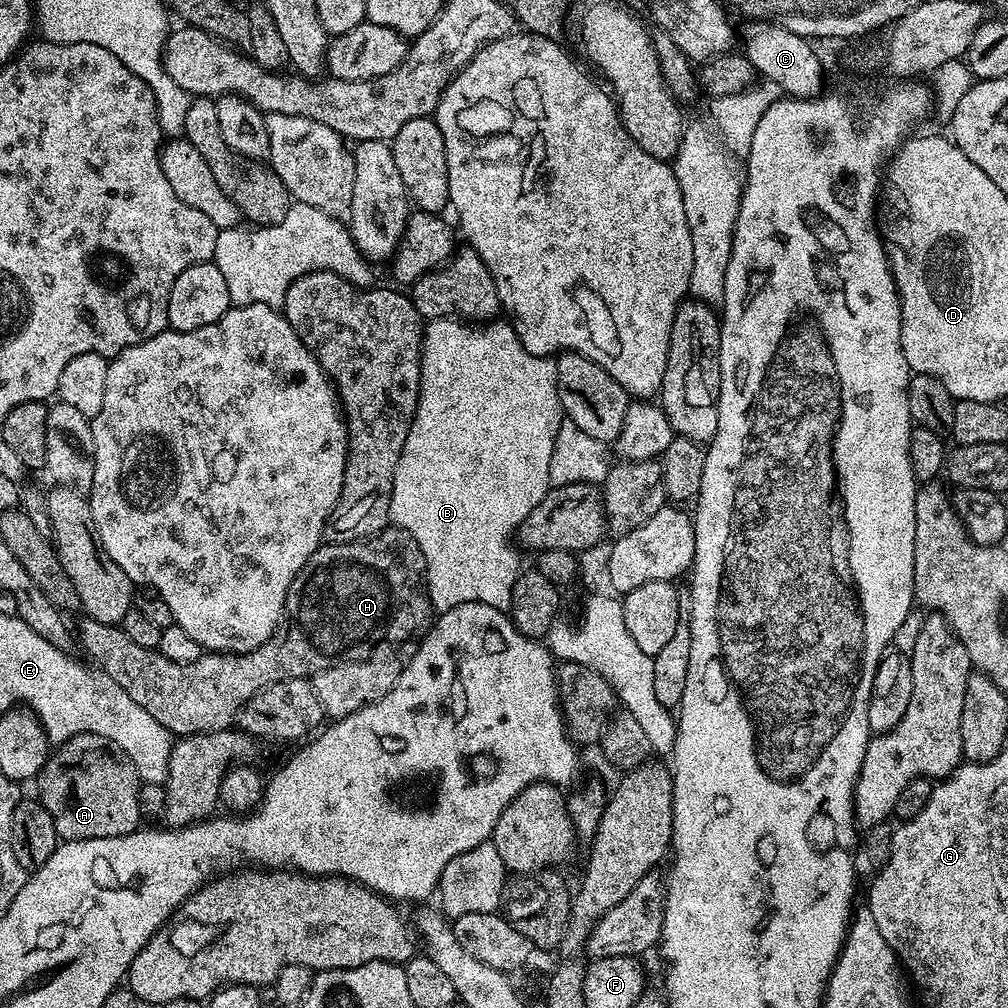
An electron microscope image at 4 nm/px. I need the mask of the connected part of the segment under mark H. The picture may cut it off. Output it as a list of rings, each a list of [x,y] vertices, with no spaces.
[[[389,526],[376,536],[365,536],[348,544],[321,543],[320,548],[310,554],[306,566],[302,566],[290,586],[280,627],[265,644],[249,652],[208,652],[200,656],[198,662],[170,662],[170,658],[157,649],[137,646],[133,640],[126,638],[123,627],[87,618],[81,619],[78,644],[88,651],[87,659],[99,671],[114,678],[114,682],[118,682],[118,686],[122,686],[122,690],[126,690],[126,694],[130,694],[130,698],[146,710],[146,714],[162,722],[173,737],[223,732],[237,723],[237,713],[244,703],[271,684],[290,678],[311,678],[335,664],[371,657],[372,648],[379,644],[400,644],[411,636],[419,637],[434,616],[422,583],[423,572],[424,555],[418,542],[414,542],[406,530]]]

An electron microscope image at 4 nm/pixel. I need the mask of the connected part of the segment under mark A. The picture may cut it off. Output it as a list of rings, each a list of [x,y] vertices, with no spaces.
[[[83,732],[59,745],[50,755],[43,770],[37,776],[37,797],[46,806],[50,818],[54,821],[57,837],[61,841],[93,840],[94,838],[118,838],[141,827],[142,817],[138,810],[138,790],[141,786],[140,776],[134,762],[110,738],[98,734]]]

